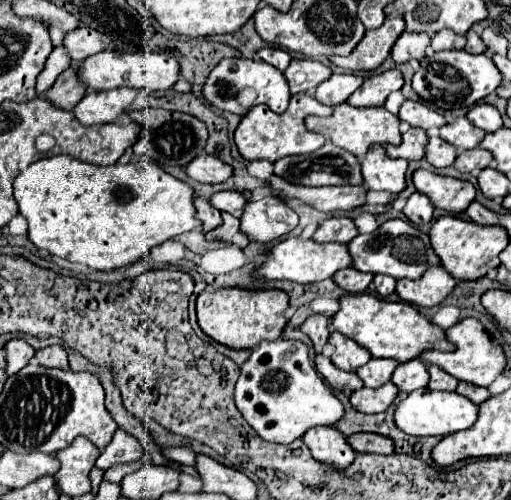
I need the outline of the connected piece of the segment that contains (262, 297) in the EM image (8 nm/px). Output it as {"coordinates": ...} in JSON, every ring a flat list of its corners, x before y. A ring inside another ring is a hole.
{"coordinates":[[220,288,202,290,196,300,196,314,200,328,216,342,230,348,254,348,260,340,276,340,288,322,284,312,290,296,282,290,248,290,248,288]]}

